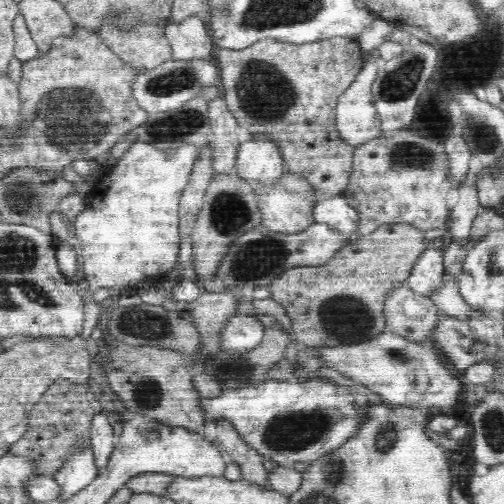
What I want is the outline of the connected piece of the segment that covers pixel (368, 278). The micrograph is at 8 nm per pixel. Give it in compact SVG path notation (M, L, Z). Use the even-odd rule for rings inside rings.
M411 224L382 225L374 232L340 247L334 252L334 258L318 267L302 266L284 272L268 286L270 299L280 303L290 317L292 331L301 346L338 345L361 343L372 340L387 331L385 325L386 298L391 290L406 284L416 266L420 254L430 243L424 240L425 231L420 231Z

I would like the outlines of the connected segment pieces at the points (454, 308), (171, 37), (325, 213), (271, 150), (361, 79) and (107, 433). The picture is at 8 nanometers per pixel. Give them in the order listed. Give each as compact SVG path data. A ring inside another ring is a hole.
M445 275L442 279L440 288L429 297L437 308L442 310L445 315L452 316L458 319L470 319L471 315L484 314L472 309L472 305L467 304L459 294L459 285L457 278L450 275Z
M189 15L182 22L168 22L164 32L171 44L174 61L213 59L212 37L198 15Z
M345 193L316 202L314 222L324 223L342 236L353 236L358 230L359 214L346 203Z
M256 133L251 138L237 146L237 156L235 162L235 173L248 181L252 186L262 183L270 184L278 180L284 170L284 159L282 159L281 148L268 135Z
M375 59L366 61L358 71L354 82L341 94L335 108L335 126L339 138L356 149L359 145L378 138L381 132L381 119L377 108L371 100L371 90L379 71Z
M108 410L95 414L91 420L90 445L94 451L94 461L96 461L96 469L98 475L103 471L114 450L114 430L108 423Z

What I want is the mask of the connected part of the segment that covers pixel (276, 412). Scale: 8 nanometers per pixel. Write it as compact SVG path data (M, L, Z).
M268 378L260 383L244 385L240 388L226 388L218 397L202 400L205 420L208 422L220 419L230 420L236 431L246 443L252 445L262 460L275 460L278 466L293 467L295 462L310 462L324 456L346 440L354 436L358 430L359 414L357 414L356 397L341 386L323 384L323 382L304 382L294 384L293 381L278 381Z

